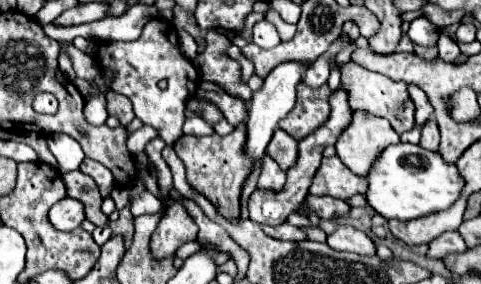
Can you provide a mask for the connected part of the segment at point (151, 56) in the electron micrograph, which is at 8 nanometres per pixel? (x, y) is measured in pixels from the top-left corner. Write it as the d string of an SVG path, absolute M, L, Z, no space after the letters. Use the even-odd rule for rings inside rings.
M151 18L137 40L133 42L117 42L103 40L97 48L97 60L103 70L111 70L115 76L111 80L111 90L127 96L133 102L135 116L153 126L165 144L173 144L183 132L181 126L185 122L185 104L199 88L199 72L195 64L183 56L177 40L177 30L171 22ZM159 80L171 80L171 84L161 90L157 86Z

